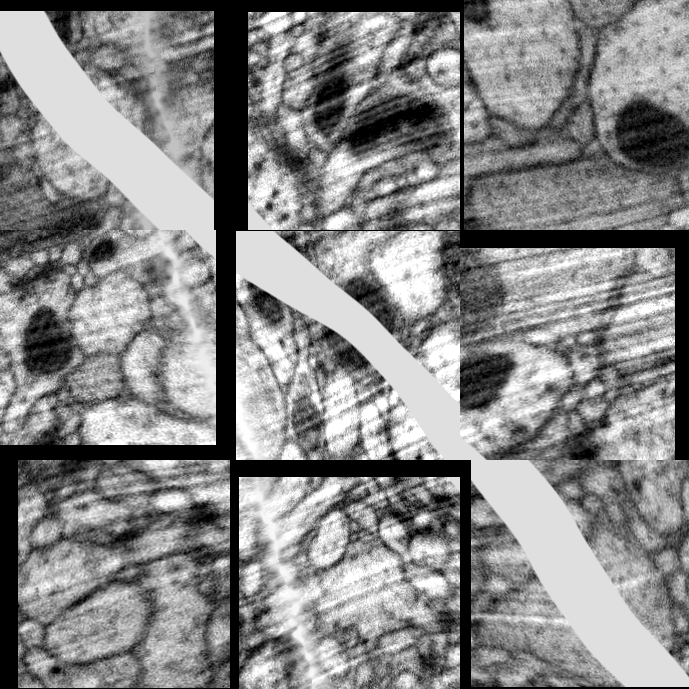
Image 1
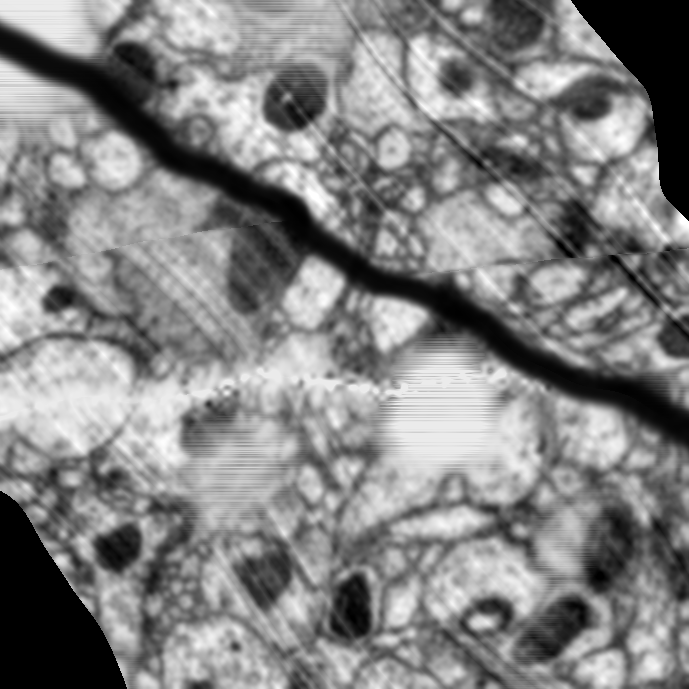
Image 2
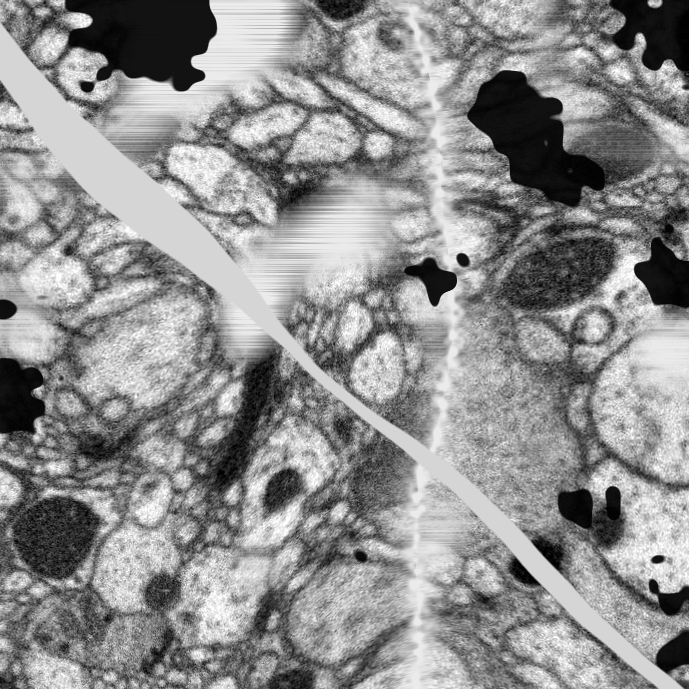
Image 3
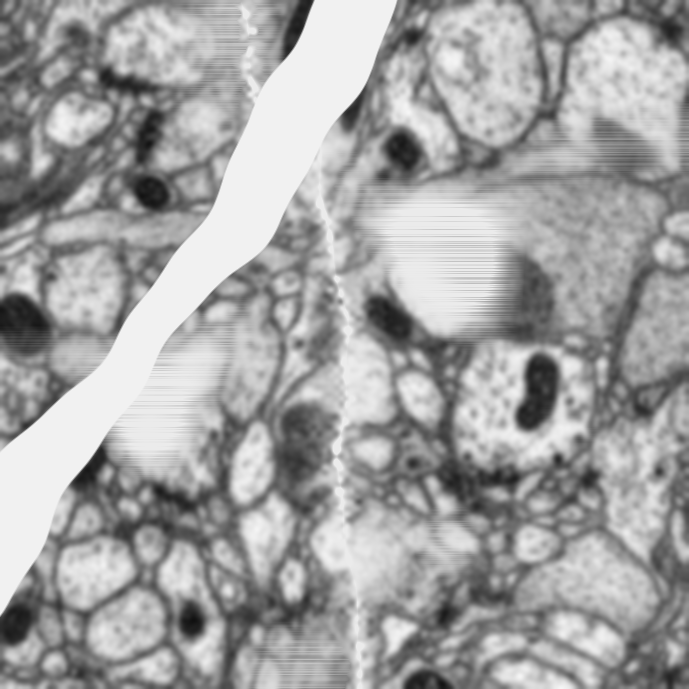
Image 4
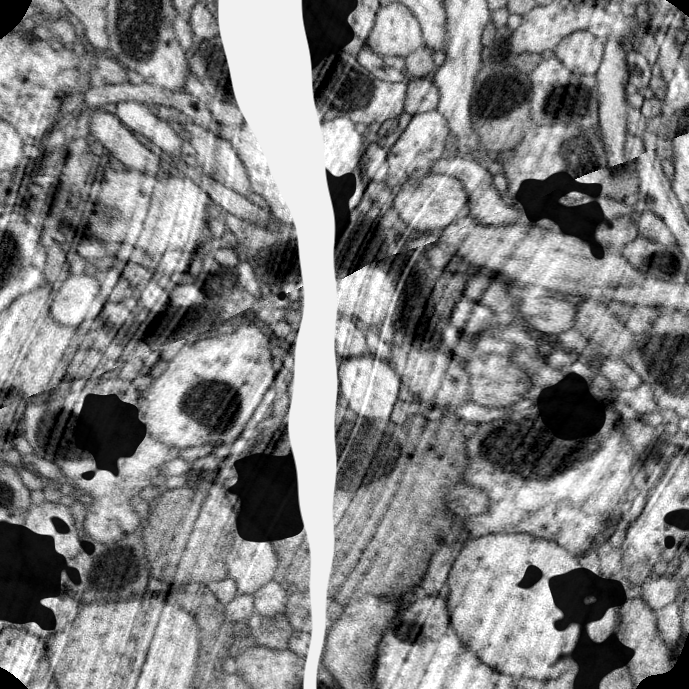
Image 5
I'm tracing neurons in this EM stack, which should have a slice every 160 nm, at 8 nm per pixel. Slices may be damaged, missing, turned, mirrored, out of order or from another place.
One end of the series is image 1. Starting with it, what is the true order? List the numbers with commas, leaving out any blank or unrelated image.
1, 4, 2, 5, 3

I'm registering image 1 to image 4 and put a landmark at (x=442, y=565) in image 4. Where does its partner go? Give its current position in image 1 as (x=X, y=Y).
(x=402, y=595)

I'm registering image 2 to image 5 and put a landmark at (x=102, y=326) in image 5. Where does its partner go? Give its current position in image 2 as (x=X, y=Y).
(x=374, y=178)

